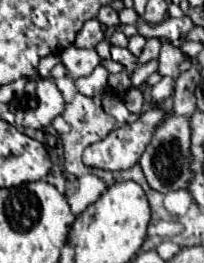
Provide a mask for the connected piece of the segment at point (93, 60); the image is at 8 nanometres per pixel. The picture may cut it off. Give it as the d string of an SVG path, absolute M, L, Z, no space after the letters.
M71 45L61 53L61 61L67 67L69 77L79 79L91 75L91 71L101 63L101 57L95 49L77 49Z

